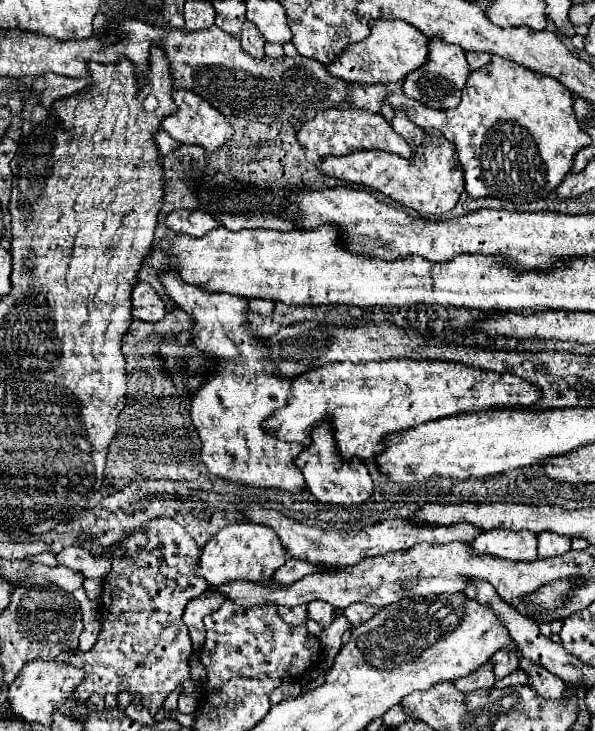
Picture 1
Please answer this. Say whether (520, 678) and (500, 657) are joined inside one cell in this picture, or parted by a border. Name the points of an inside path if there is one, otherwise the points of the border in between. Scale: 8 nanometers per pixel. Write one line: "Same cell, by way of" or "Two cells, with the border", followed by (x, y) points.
Two cells, with the border (496, 681), (502, 680), (504, 677), (507, 677), (509, 674), (512, 674), (513, 672), (515, 672), (515, 670), (518, 669)

